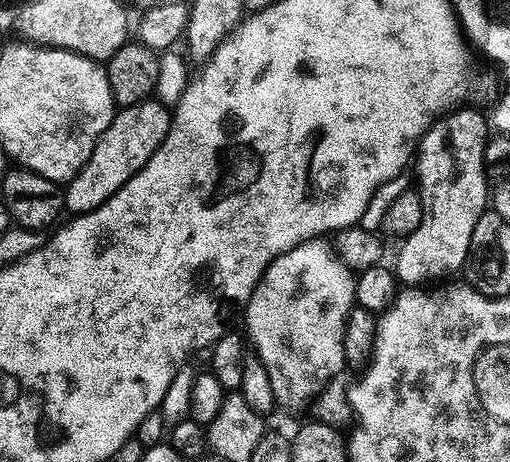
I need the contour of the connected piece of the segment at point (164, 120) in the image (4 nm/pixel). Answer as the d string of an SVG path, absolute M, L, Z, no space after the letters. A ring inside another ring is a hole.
M159 98L143 100L128 108L119 108L109 126L97 138L97 146L93 146L93 154L89 154L89 162L70 180L65 188L65 208L68 213L82 214L92 212L101 206L137 174L149 162L149 158L161 146L171 129L172 113Z

